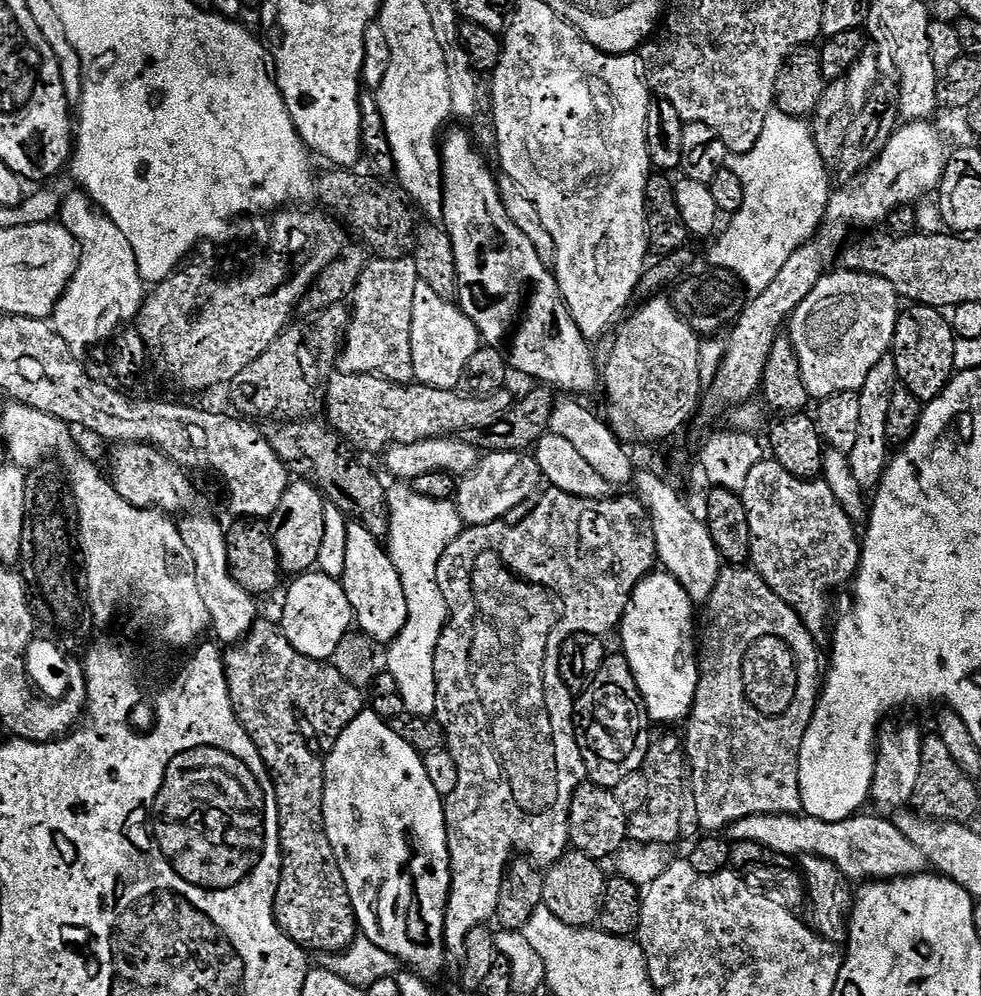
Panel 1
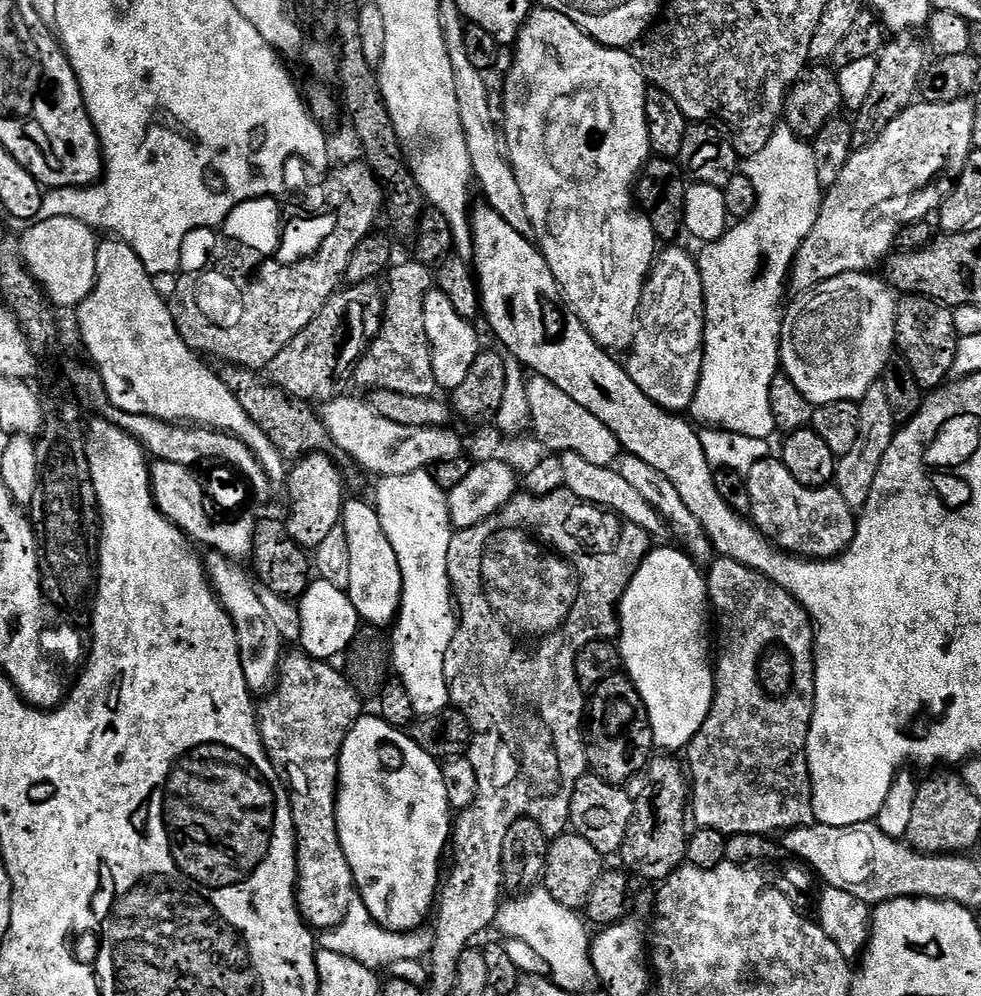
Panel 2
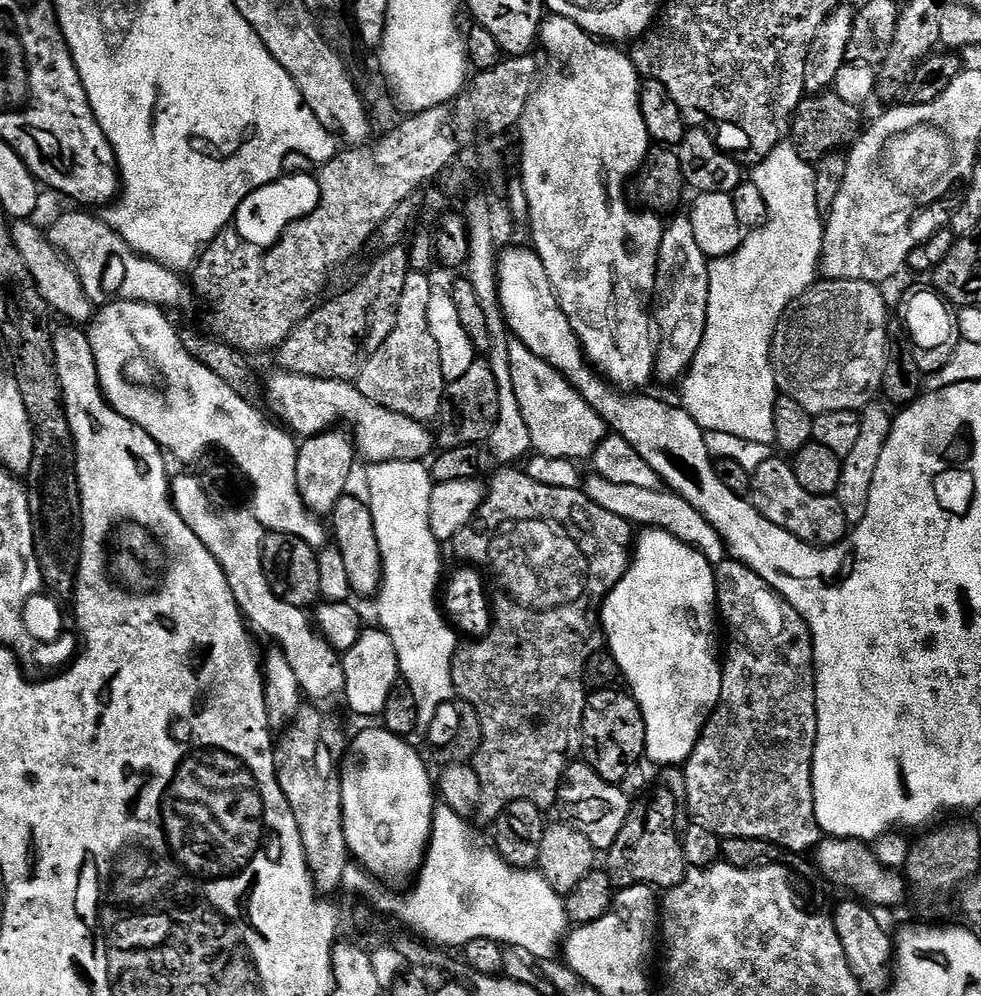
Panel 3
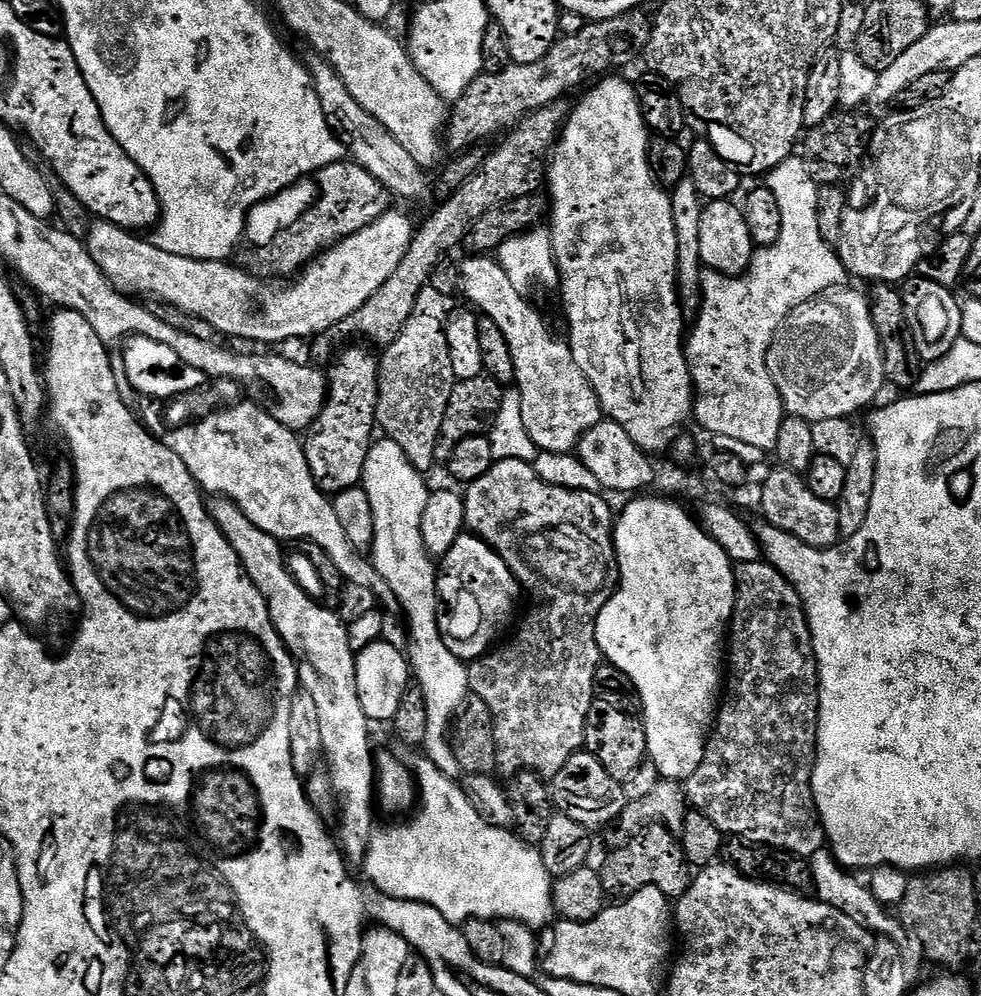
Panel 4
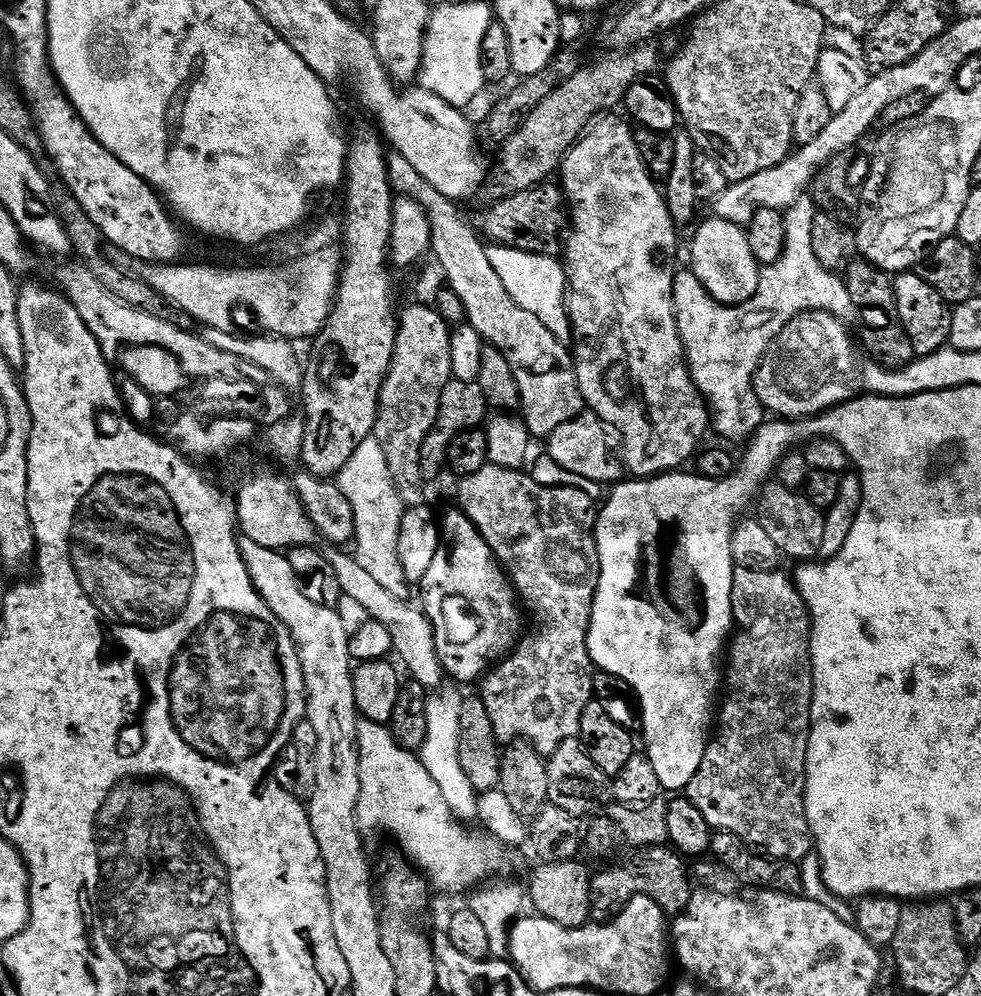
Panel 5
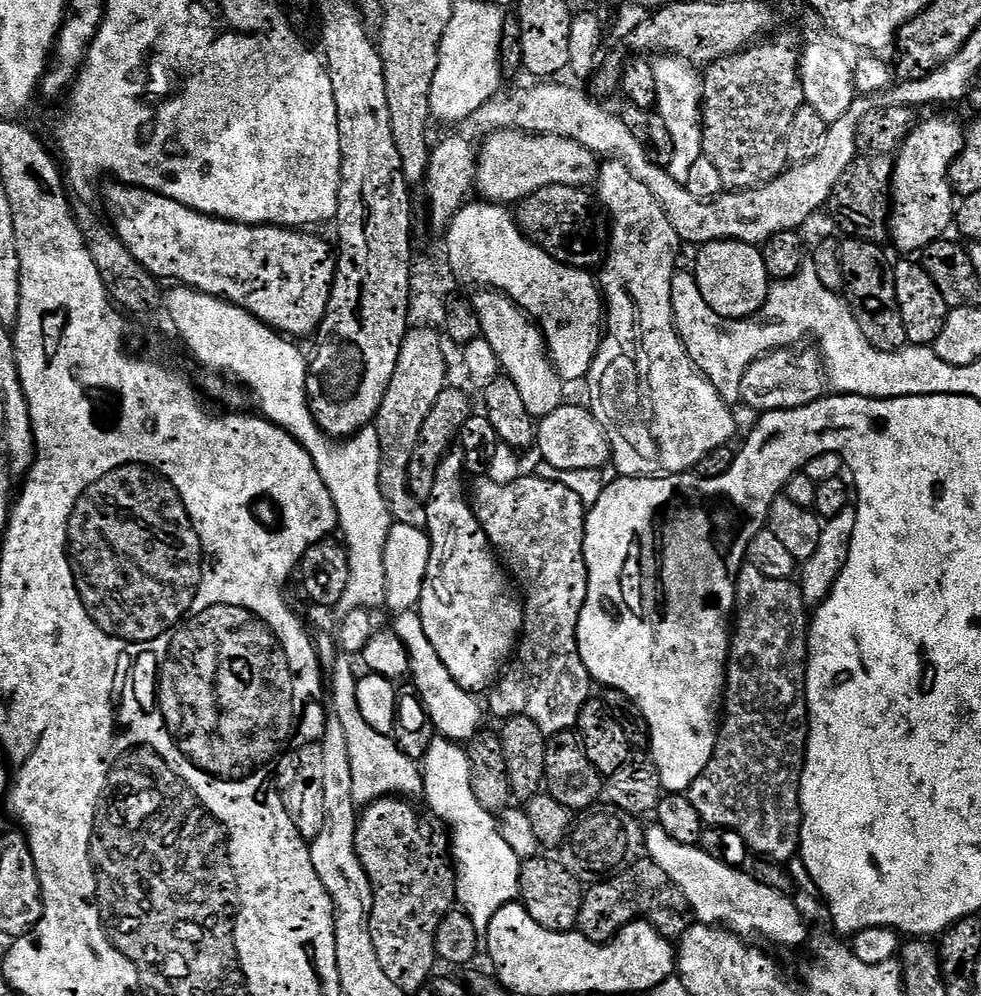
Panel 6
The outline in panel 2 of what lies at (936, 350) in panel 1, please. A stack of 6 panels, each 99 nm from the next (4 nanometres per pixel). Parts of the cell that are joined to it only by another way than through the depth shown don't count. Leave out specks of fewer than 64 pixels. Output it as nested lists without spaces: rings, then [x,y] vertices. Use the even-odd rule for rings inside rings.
[[[905,295],[899,301],[896,313],[896,348],[908,363],[907,371],[912,372],[922,389],[935,390],[952,376],[957,339],[952,313],[944,305],[927,300],[925,296]]]

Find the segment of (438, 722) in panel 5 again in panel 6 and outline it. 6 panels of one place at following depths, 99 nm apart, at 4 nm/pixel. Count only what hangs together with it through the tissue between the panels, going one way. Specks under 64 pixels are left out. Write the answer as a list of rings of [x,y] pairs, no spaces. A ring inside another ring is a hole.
[[[436,738],[433,744],[431,741],[422,756],[422,771],[423,799],[428,799],[428,808],[445,825],[449,824],[450,836],[460,836],[460,844],[480,844],[480,840],[496,840],[496,835],[501,832],[497,819],[492,818],[493,813],[484,808],[479,798],[474,796],[468,754],[459,743],[447,738]]]

